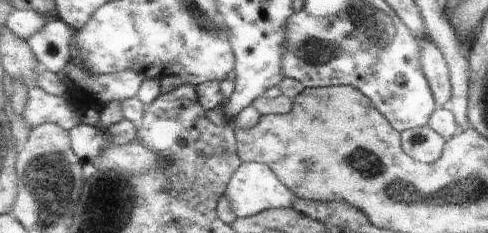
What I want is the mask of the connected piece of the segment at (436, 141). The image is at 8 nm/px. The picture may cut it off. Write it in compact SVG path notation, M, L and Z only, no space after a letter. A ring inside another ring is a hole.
M429 127L423 129L411 129L411 131L403 131L401 133L401 145L403 151L413 157L415 161L423 161L423 163L433 163L441 157L445 139L439 133L435 133Z

